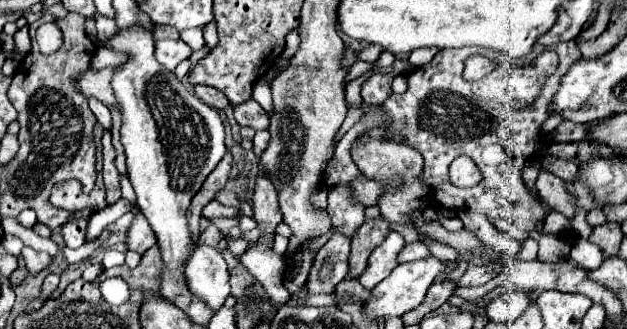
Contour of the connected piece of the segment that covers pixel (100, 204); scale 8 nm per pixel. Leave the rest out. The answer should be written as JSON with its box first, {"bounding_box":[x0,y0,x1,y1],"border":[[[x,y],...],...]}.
{"bounding_box":[49,156,107,212],"border":[[[97,156],[97,184],[95,188],[85,194],[81,190],[81,182],[79,180],[65,180],[53,186],[49,202],[57,208],[63,208],[67,212],[79,212],[83,208],[93,208],[93,210],[103,210],[107,208],[107,200],[105,200],[105,186],[103,186],[103,178],[101,178],[101,164],[99,164],[99,156]]]}

